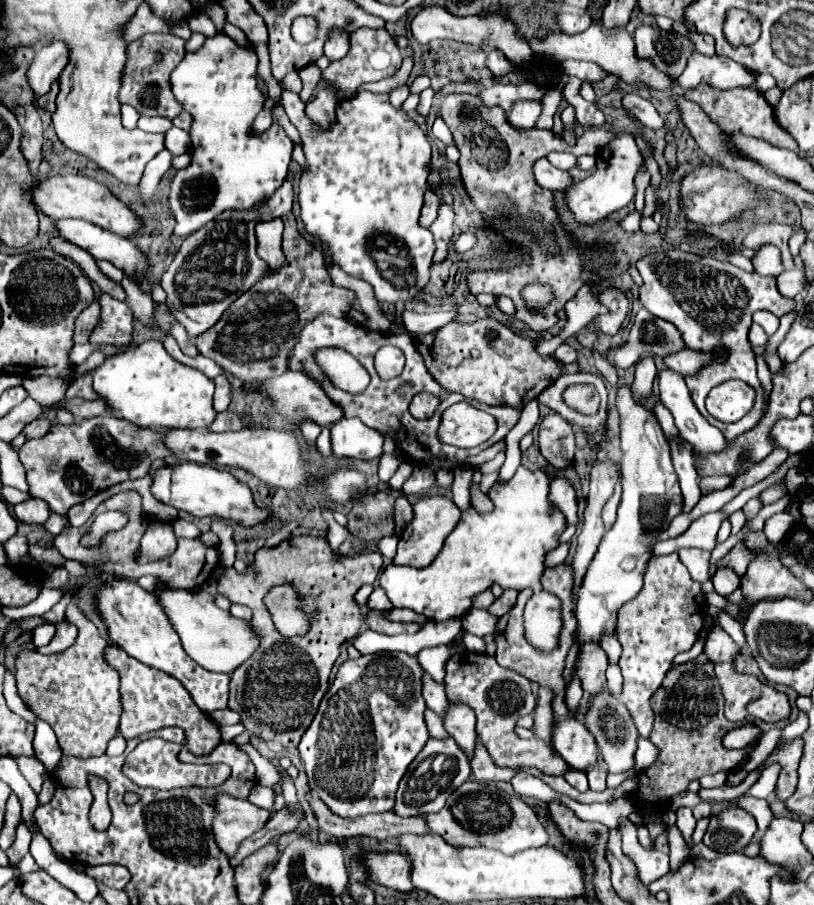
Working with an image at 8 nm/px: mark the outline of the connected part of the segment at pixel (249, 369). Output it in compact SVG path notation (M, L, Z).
M285 214L283 222L283 252L287 258L283 268L269 272L235 304L231 304L213 328L195 338L195 346L203 356L215 360L225 372L243 382L257 380L261 376L279 376L285 372L289 352L293 352L293 344L297 344L301 328L317 314L347 318L355 302L353 290L333 286L323 264L323 254L297 232L295 216Z

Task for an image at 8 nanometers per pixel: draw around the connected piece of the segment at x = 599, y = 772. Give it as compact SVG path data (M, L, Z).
M595 766L593 770L587 772L587 776L589 776L589 786L591 786L591 790L603 792L603 790L607 788L607 784L605 784L605 780L607 780L607 770L605 770L605 768Z

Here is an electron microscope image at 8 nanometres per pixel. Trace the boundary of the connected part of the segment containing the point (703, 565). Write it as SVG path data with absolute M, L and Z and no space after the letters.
M681 548L679 550L681 562L689 568L689 574L693 580L699 584L709 580L709 550L699 550L699 548Z

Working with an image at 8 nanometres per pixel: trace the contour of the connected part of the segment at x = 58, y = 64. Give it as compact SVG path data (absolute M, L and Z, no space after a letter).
M55 40L37 48L33 66L27 72L29 84L35 90L35 96L49 92L49 86L59 78L67 62L69 62L69 48L65 48L61 40Z

